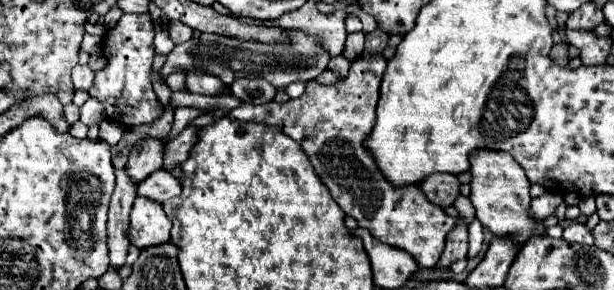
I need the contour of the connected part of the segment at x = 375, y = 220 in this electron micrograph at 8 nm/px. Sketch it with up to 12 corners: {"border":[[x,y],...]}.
{"border":[[385,65],[243,103],[233,121],[295,139],[359,227],[435,267],[455,219],[391,185],[363,145]]}

